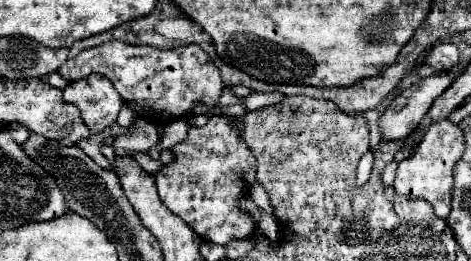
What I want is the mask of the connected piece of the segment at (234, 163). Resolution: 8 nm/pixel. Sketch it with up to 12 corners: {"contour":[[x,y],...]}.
{"contour":[[227,117],[191,125],[153,175],[209,243],[251,235],[256,159]]}

